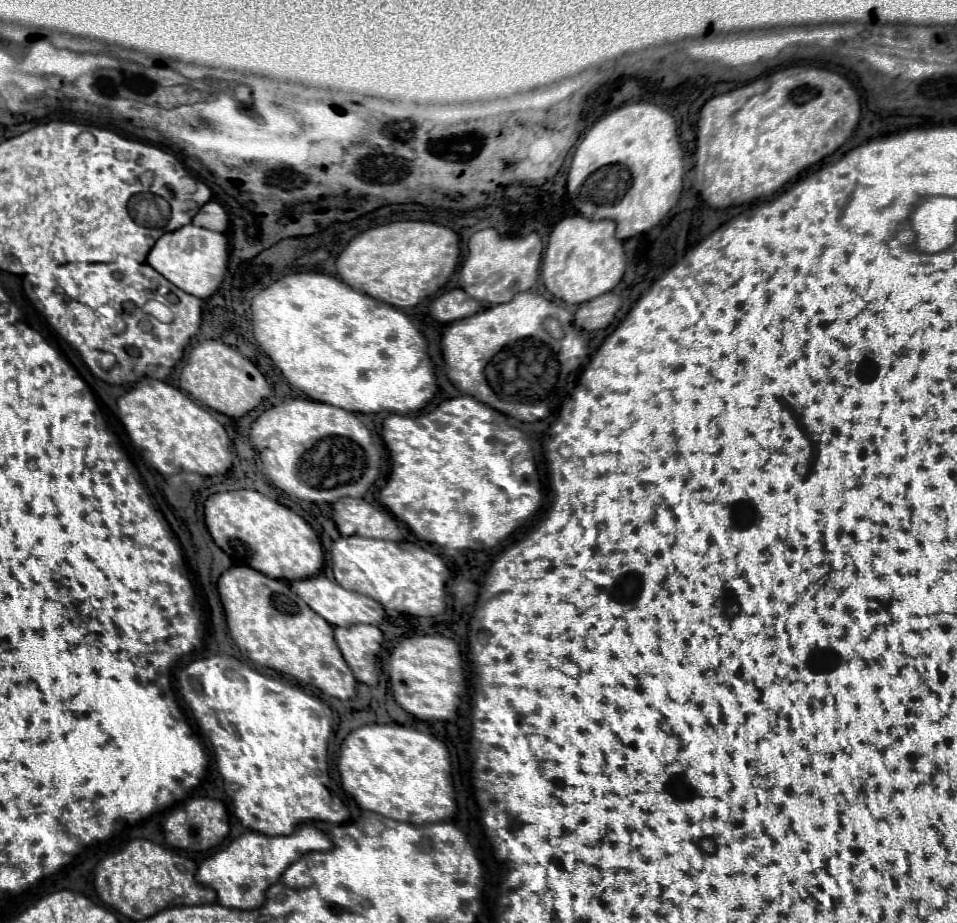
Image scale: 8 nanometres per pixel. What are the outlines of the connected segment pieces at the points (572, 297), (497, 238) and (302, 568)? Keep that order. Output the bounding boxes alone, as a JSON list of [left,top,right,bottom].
[[542,214,624,304],[460,228,542,304],[204,490,324,582]]

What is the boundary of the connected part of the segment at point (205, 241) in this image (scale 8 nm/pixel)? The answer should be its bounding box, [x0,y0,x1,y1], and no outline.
[148,224,228,300]

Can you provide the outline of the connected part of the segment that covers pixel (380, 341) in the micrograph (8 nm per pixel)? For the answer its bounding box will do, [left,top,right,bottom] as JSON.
[252,274,438,414]

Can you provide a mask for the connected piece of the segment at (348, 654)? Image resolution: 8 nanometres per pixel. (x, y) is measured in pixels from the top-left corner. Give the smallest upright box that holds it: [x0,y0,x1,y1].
[334,624,382,686]

